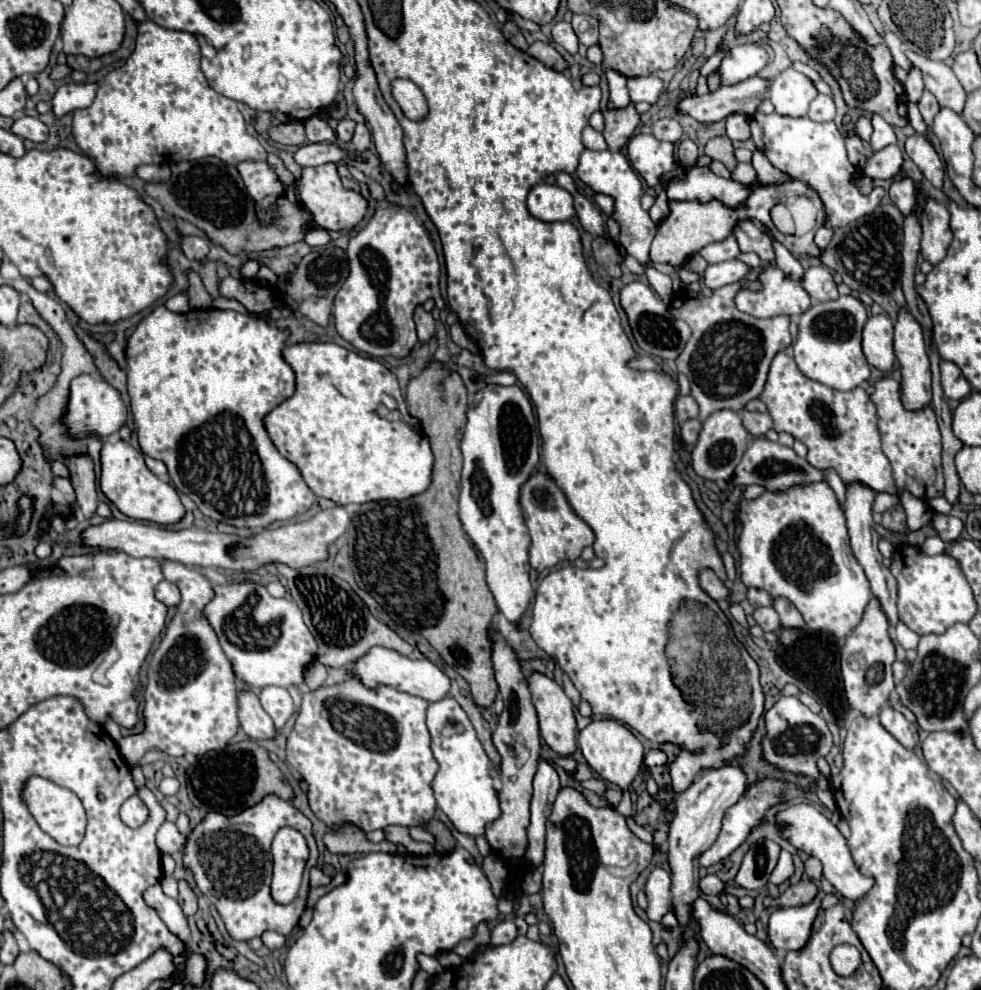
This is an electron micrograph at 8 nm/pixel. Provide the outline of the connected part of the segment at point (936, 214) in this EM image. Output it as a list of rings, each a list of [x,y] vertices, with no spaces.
[[[927,199],[923,213],[919,217],[923,237],[921,237],[921,255],[931,265],[937,265],[945,259],[947,249],[951,245],[951,229],[949,229],[949,211],[945,205],[935,199]]]

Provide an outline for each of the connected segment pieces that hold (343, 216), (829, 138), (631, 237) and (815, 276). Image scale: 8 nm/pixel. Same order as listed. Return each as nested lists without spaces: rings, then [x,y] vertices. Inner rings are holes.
[[[325,163],[319,167],[305,167],[301,171],[301,177],[295,179],[295,187],[299,193],[301,207],[311,215],[311,227],[321,227],[327,231],[343,231],[353,229],[367,213],[367,199],[351,189],[345,189],[341,185],[341,177],[333,163]]]
[[[755,113],[751,117],[751,139],[759,151],[767,155],[767,159],[781,171],[789,173],[791,177],[809,183],[821,199],[825,199],[825,213],[827,225],[837,229],[843,227],[861,215],[871,213],[881,197],[885,195],[883,189],[873,189],[869,195],[861,195],[855,187],[857,169],[847,161],[845,153],[845,137],[835,121],[815,123],[809,117],[783,117],[777,113],[765,115]]]
[[[585,149],[579,157],[579,167],[577,167],[577,177],[587,183],[595,193],[605,193],[611,195],[615,199],[615,213],[613,217],[617,219],[617,223],[621,225],[621,235],[619,235],[619,243],[627,249],[627,253],[631,257],[635,257],[643,267],[645,267],[645,275],[649,279],[649,285],[653,287],[653,291],[663,299],[665,305],[669,305],[673,301],[673,281],[669,275],[659,273],[655,267],[651,267],[649,261],[649,247],[651,247],[651,239],[655,237],[657,225],[651,221],[649,213],[643,211],[641,207],[641,195],[643,195],[643,187],[639,177],[635,175],[635,171],[631,169],[627,157],[623,153],[611,153],[611,151],[591,151]]]
[[[809,267],[801,285],[813,301],[831,301],[839,297],[833,275],[825,267]]]

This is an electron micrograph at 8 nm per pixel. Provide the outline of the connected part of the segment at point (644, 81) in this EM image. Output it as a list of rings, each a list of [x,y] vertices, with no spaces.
[[[649,75],[649,77],[629,77],[627,89],[629,89],[629,95],[633,97],[633,103],[637,103],[637,101],[655,103],[659,99],[659,95],[663,93],[663,83],[661,83],[661,79],[653,77],[653,75]]]

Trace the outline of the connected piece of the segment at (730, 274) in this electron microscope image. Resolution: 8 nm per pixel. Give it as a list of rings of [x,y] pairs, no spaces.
[[[731,259],[731,261],[723,261],[717,265],[709,265],[703,273],[703,281],[709,289],[719,289],[723,285],[729,283],[737,283],[741,277],[745,277],[751,269],[741,263],[739,259]]]

